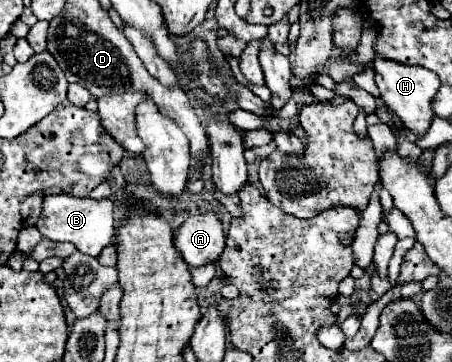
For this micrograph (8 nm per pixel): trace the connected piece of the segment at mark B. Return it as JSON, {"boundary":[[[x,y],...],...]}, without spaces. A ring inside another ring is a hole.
{"boundary":[[[67,194],[45,196],[41,218],[37,220],[37,230],[53,242],[71,242],[75,248],[89,256],[99,256],[105,246],[115,244],[115,220],[111,200],[91,200]]]}

